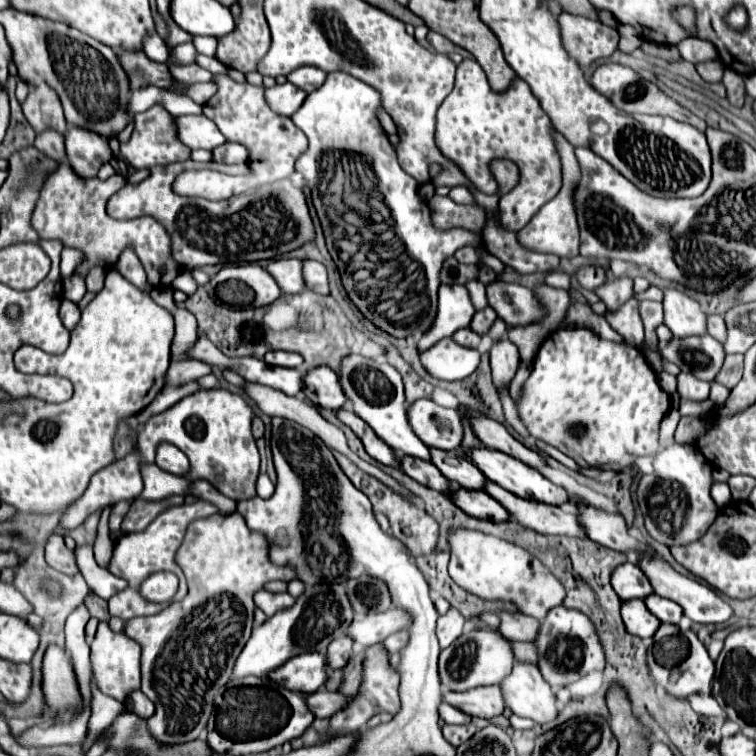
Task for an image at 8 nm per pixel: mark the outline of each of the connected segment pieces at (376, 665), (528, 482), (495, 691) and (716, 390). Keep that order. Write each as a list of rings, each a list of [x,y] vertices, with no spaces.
[[[382,643],[370,645],[364,651],[364,667],[362,667],[362,683],[358,689],[356,699],[342,711],[338,711],[334,717],[330,717],[330,735],[338,735],[338,733],[356,733],[360,731],[366,721],[376,715],[376,713],[392,713],[396,715],[400,709],[400,697],[398,697],[398,685],[400,685],[400,677],[398,677],[398,669],[394,669],[388,663],[388,653],[384,649]]]
[[[474,447],[474,449],[468,449],[466,451],[466,457],[484,473],[486,479],[498,483],[500,487],[512,491],[514,495],[518,497],[524,497],[524,499],[536,499],[540,503],[548,503],[548,505],[562,505],[568,501],[568,495],[562,487],[550,483],[546,477],[542,477],[536,469],[532,467],[526,467],[522,461],[506,455],[506,453],[500,453],[496,449],[488,449],[488,447]]]
[[[488,685],[488,687],[476,687],[464,693],[448,691],[444,693],[446,701],[460,711],[472,715],[472,717],[496,717],[502,715],[506,709],[506,703],[502,701],[502,687],[500,685]]]
[[[716,381],[712,383],[712,391],[710,391],[710,399],[716,403],[716,405],[722,405],[726,399],[728,399],[728,395],[730,395],[730,391],[726,389],[726,387],[722,387],[722,385],[718,385]]]

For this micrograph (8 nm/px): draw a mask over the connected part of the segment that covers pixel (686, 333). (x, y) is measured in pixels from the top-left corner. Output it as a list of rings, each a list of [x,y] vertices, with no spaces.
[[[678,289],[664,291],[664,325],[674,337],[692,337],[706,333],[706,313],[700,305]]]

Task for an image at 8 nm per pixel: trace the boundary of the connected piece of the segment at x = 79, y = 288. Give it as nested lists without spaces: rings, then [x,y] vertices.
[[[72,275],[72,277],[66,277],[62,281],[62,291],[64,291],[64,299],[72,301],[72,303],[78,303],[84,293],[86,293],[86,285],[84,285],[84,279],[78,277],[78,275]]]

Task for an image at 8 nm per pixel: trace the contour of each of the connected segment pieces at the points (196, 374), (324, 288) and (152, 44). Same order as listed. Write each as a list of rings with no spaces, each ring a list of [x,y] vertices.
[[[194,359],[186,361],[172,361],[170,369],[166,371],[166,385],[186,385],[210,373],[210,365]]]
[[[306,259],[302,261],[304,265],[304,271],[302,275],[306,277],[306,289],[314,291],[314,293],[322,293],[326,295],[328,293],[328,277],[326,277],[326,267],[318,261],[312,261],[312,259]]]
[[[150,35],[144,41],[144,53],[150,61],[156,61],[156,63],[166,63],[168,61],[168,47],[158,35]]]

